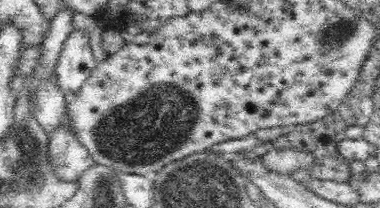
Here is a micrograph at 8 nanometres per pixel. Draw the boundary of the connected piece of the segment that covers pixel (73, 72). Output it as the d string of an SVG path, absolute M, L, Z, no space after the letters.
M74 29L66 38L59 54L54 72L57 75L56 83L66 91L66 94L68 91L71 91L75 95L97 64L98 62L96 62L92 55L92 47L90 47L87 34L82 29Z

